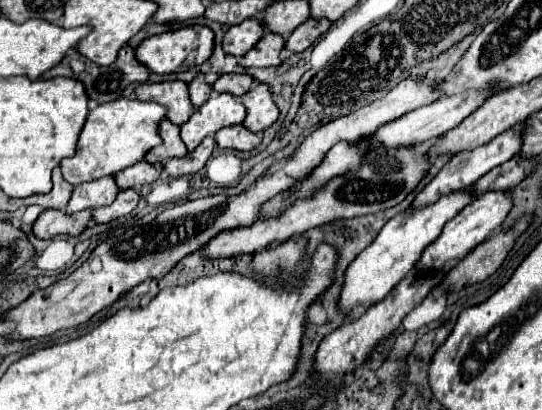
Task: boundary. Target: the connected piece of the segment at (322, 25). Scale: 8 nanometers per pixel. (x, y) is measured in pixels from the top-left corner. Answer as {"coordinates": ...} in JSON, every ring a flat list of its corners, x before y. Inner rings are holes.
{"coordinates":[[308,18,304,24,300,24,284,42,284,48,290,50,292,54,300,54,306,48,310,48,314,44,314,40,324,34,332,24,328,20,314,20]]}

